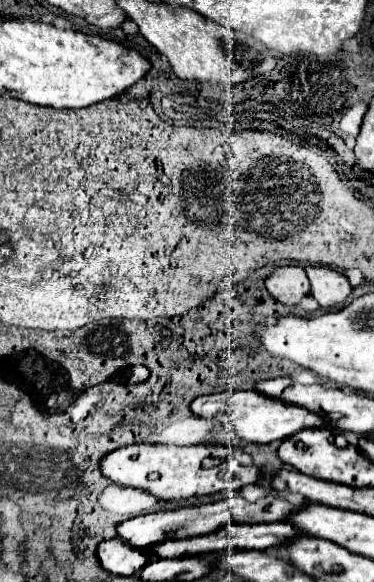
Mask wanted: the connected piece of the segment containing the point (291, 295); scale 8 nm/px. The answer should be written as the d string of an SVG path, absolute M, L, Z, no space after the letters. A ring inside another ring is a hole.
M285 265L271 271L271 275L265 279L265 287L277 301L285 305L297 305L301 297L309 293L309 279L303 267Z

